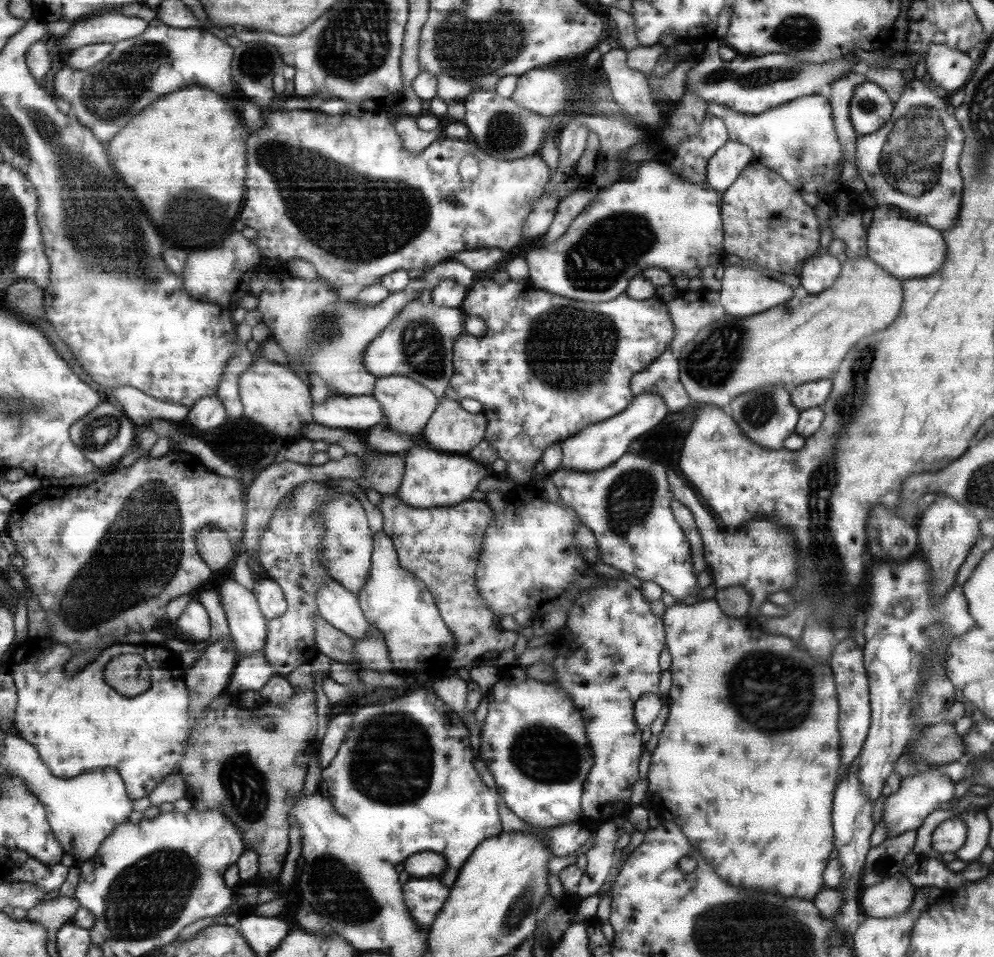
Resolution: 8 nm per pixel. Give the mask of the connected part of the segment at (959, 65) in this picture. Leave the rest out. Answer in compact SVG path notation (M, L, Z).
M942 44L928 46L924 62L927 78L947 95L961 90L971 80L977 65L968 54Z

